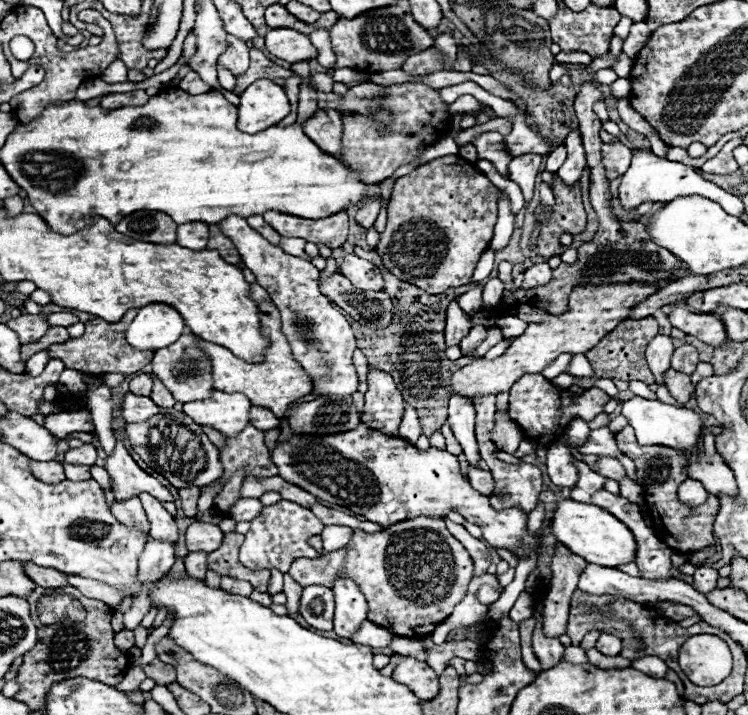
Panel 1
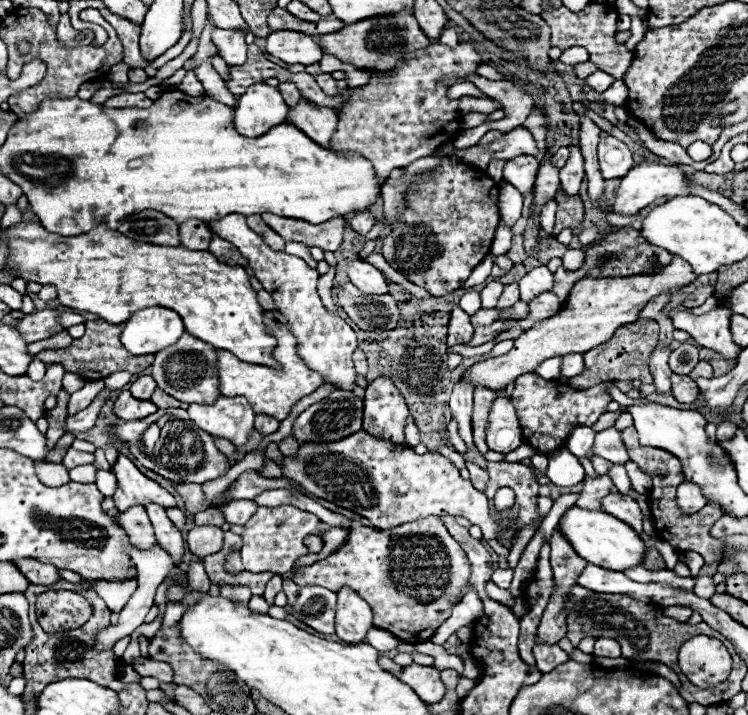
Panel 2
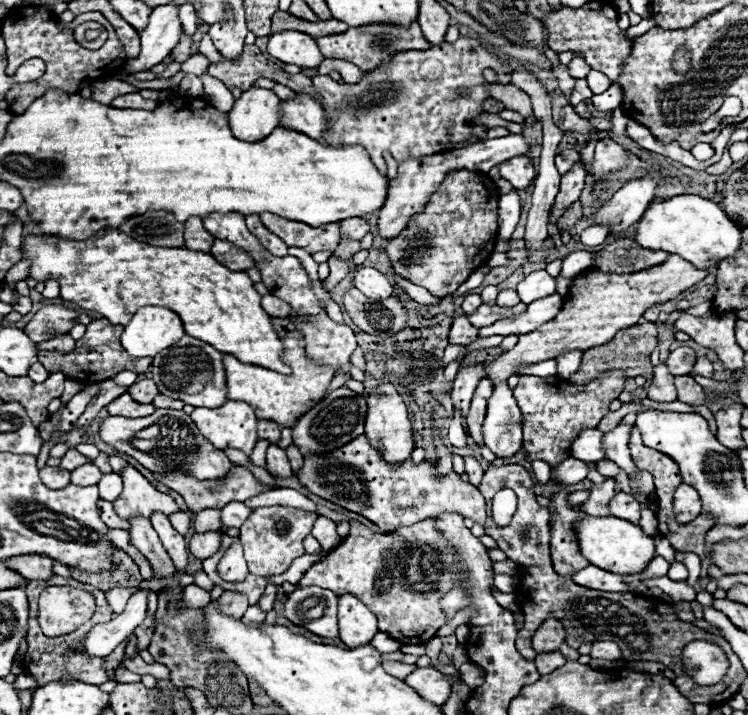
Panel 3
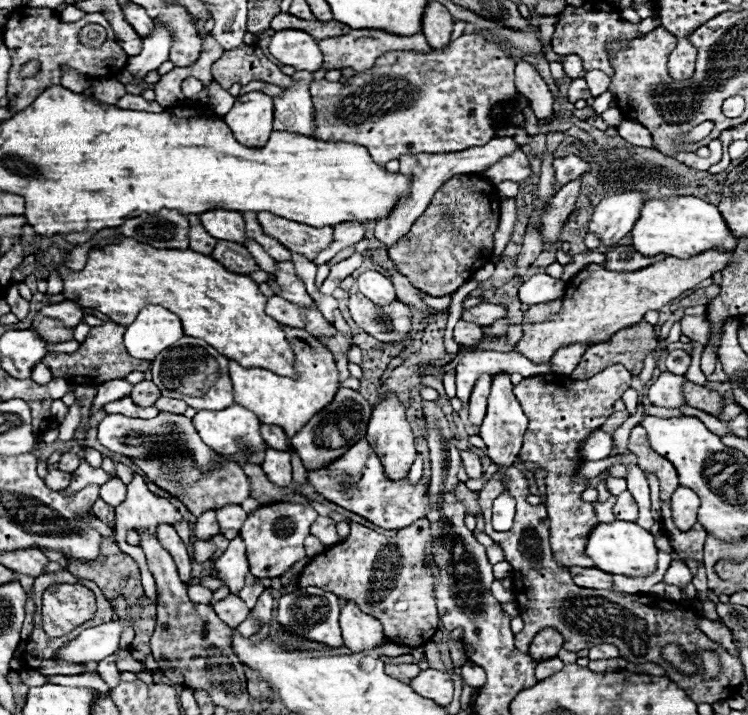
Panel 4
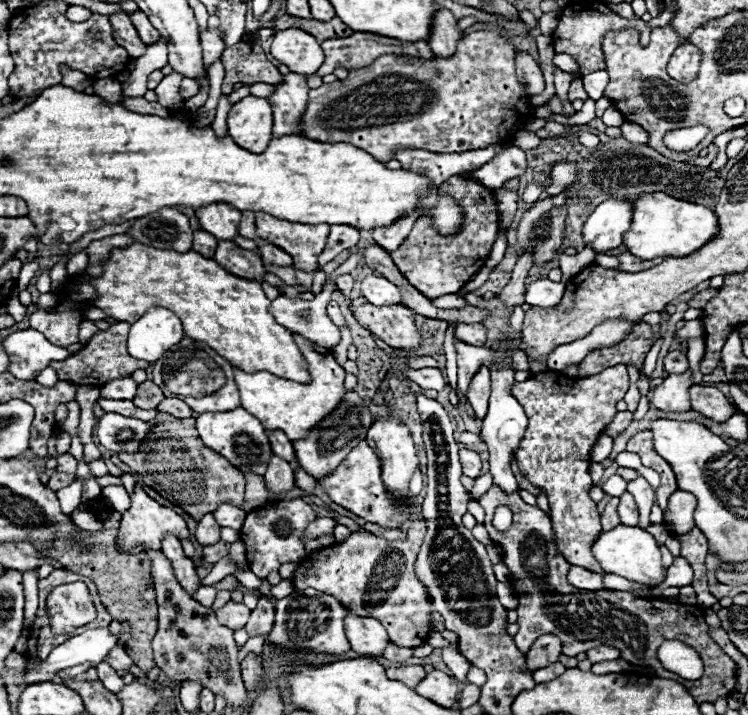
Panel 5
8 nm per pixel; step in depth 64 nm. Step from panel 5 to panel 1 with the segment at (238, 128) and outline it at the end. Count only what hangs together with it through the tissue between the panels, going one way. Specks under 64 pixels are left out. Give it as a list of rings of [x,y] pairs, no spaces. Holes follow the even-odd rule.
[[[268,78],[256,80],[240,94],[238,128],[254,134],[278,124],[290,114],[290,102],[284,88]]]

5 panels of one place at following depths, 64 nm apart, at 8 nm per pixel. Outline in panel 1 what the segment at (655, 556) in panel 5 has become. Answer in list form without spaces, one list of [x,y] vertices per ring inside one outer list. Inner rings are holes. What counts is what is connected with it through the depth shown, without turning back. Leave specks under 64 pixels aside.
[[[558,498],[556,506],[550,510],[550,530],[554,534],[554,538],[564,544],[570,552],[582,556],[586,562],[590,564],[598,564],[598,566],[620,566],[620,564],[628,564],[634,562],[636,556],[636,540],[632,536],[632,532],[618,520],[614,518],[610,512],[602,510],[596,504],[584,504],[584,502],[576,502],[572,498]]]

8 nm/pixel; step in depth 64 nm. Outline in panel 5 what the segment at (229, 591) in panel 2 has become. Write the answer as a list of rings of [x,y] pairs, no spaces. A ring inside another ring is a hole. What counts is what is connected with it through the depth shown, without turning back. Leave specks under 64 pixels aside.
[[[230,600],[226,606],[216,610],[216,616],[218,616],[220,624],[224,624],[224,626],[228,626],[232,630],[238,630],[238,628],[246,626],[250,610],[244,604],[238,604],[238,602]]]

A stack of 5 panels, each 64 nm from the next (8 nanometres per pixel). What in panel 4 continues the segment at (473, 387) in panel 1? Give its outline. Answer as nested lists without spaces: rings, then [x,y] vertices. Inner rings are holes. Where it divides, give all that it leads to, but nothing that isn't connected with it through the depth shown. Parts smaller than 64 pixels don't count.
[[[706,250],[704,254],[688,260],[668,256],[662,262],[636,272],[610,272],[600,264],[590,264],[572,280],[568,280],[562,298],[562,310],[542,324],[526,326],[524,336],[514,346],[514,352],[524,354],[530,362],[542,364],[550,362],[552,354],[560,350],[560,346],[570,346],[576,342],[600,344],[604,340],[610,340],[618,330],[640,322],[648,310],[660,310],[682,292],[692,290],[714,272],[720,272],[724,266],[728,266],[730,258],[732,252]]]

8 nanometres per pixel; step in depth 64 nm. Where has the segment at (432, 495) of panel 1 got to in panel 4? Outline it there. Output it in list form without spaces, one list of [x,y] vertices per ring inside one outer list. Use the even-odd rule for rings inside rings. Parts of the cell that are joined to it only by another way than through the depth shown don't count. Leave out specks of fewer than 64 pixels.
[[[366,438],[356,442],[354,446],[348,448],[346,454],[336,458],[330,466],[326,468],[312,468],[308,470],[308,484],[314,486],[314,490],[324,496],[326,500],[358,514],[370,520],[372,524],[386,528],[386,530],[400,530],[410,526],[412,522],[426,518],[430,510],[430,484],[422,476],[418,484],[410,484],[408,476],[402,480],[390,480],[384,474],[384,466],[376,452],[368,446]],[[458,482],[452,494],[454,494],[462,504],[464,504],[466,514],[472,514],[472,516],[482,514],[480,504],[478,504],[478,492],[472,492],[470,488],[466,488],[466,484],[464,484],[464,482]]]

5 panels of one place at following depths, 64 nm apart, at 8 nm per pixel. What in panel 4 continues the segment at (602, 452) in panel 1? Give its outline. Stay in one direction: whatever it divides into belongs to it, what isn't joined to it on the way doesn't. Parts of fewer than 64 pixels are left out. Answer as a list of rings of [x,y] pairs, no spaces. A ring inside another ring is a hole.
[[[640,403],[636,413],[630,416],[616,432],[612,432],[612,444],[614,444],[614,448],[616,448],[616,456],[628,454],[628,436],[630,436],[630,430],[642,420],[643,416],[643,404]],[[624,464],[628,470],[626,482],[628,482],[628,492],[636,498],[638,506],[640,506],[640,518],[638,518],[638,526],[644,526],[644,530],[650,530],[656,520],[650,514],[650,490],[648,490],[648,480],[646,474],[634,466],[634,464]]]

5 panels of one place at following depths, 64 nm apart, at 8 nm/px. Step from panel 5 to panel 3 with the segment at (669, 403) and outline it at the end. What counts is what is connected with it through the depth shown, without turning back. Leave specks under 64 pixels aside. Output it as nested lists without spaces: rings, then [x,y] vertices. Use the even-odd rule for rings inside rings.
[[[658,362],[654,366],[654,380],[652,380],[648,398],[656,400],[656,402],[674,402],[676,400],[674,376],[668,372],[668,366],[664,362]]]

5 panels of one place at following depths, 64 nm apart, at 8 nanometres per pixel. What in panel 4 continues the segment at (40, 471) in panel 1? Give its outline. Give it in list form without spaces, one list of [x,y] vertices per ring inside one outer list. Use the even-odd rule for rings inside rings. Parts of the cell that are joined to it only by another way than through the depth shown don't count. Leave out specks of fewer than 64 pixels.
[[[48,470],[44,482],[46,482],[46,486],[48,486],[50,490],[64,490],[64,488],[68,488],[70,478],[72,478],[72,476],[70,476],[68,472],[62,472],[62,470]]]

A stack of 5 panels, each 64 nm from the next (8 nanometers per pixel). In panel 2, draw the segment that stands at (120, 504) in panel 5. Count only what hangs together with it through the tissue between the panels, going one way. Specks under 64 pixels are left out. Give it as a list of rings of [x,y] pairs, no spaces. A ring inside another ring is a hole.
[[[96,470],[96,484],[104,496],[112,496],[116,490],[116,476],[108,470]]]

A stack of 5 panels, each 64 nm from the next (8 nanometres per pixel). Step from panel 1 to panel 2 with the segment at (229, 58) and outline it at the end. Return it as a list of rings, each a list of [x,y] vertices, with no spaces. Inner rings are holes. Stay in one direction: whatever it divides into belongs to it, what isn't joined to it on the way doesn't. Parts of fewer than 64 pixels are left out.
[[[216,30],[214,42],[218,46],[220,56],[228,66],[244,66],[246,60],[246,42],[244,32],[236,30]]]

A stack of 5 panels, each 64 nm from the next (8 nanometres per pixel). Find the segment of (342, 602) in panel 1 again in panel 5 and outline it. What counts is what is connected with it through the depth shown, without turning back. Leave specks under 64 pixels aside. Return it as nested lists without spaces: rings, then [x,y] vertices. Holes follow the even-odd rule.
[[[348,610],[344,618],[344,630],[350,642],[350,648],[356,654],[382,656],[384,648],[390,644],[384,626],[376,618],[358,616],[358,614],[352,614],[352,610]]]

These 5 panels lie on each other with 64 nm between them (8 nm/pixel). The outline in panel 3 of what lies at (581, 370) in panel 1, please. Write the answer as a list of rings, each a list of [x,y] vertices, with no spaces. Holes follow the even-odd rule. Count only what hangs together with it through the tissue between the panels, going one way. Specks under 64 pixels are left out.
[[[570,350],[570,352],[562,354],[562,356],[558,356],[556,360],[558,360],[558,376],[568,380],[570,374],[574,374],[580,368],[582,352],[580,350]]]

